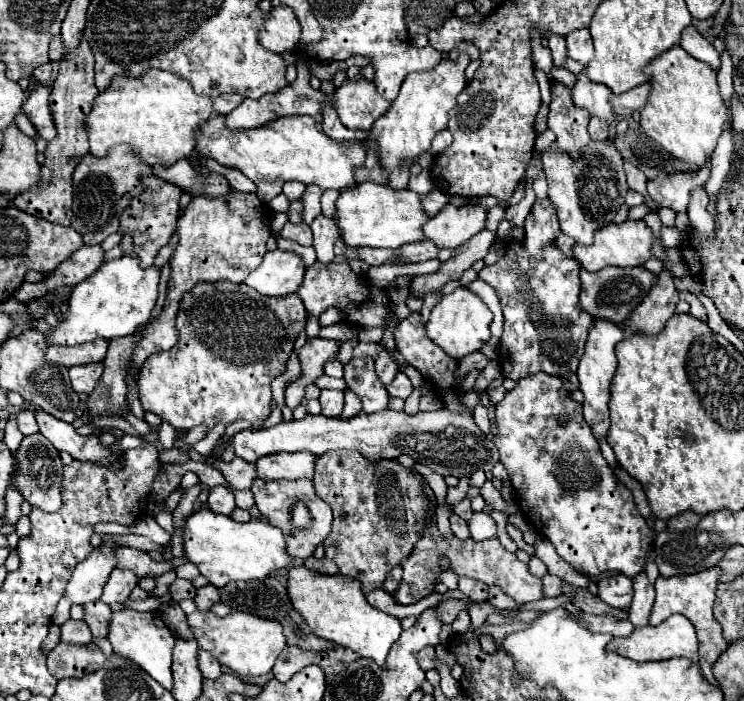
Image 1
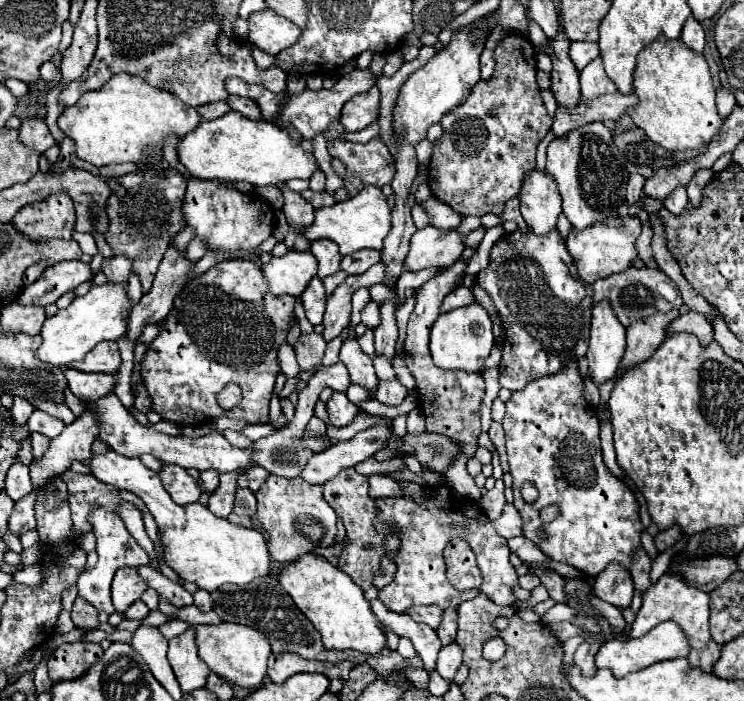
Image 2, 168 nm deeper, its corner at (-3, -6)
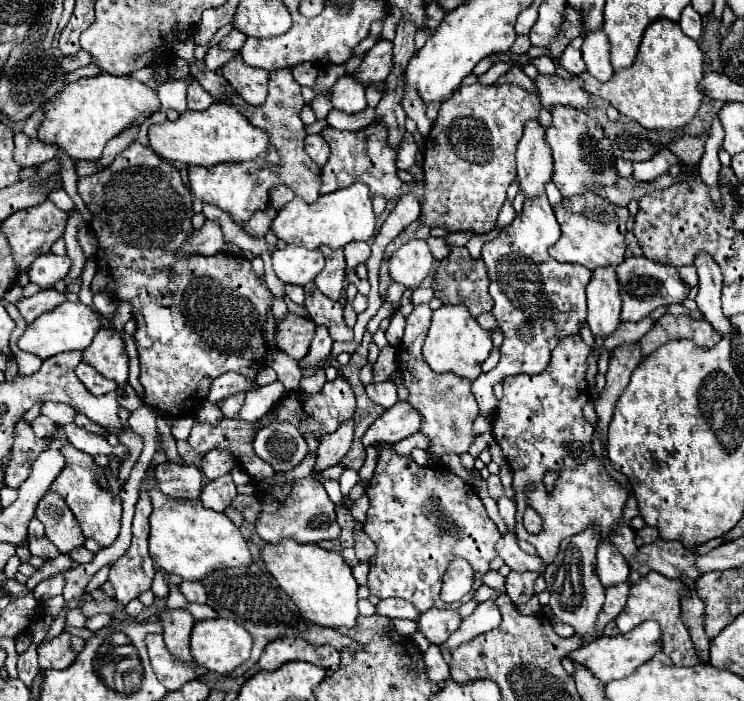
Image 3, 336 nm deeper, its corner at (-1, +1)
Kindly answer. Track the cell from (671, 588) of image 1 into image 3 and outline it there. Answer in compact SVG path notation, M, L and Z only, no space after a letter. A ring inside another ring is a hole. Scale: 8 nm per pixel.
M656 571L644 575L638 583L632 585L632 593L628 597L628 605L622 613L620 619L616 619L616 625L622 633L628 633L632 631L636 625L644 623L646 619L654 619L660 623L662 627L662 633L664 633L664 639L662 639L662 649L664 653L676 663L676 665L682 665L682 667L690 667L690 665L698 665L700 663L700 655L696 653L696 647L692 643L692 637L690 637L690 629L686 627L686 623L682 621L682 609L680 609L680 601L684 597L684 593L688 593L688 589L684 587L682 581L674 581L674 579L668 579Z

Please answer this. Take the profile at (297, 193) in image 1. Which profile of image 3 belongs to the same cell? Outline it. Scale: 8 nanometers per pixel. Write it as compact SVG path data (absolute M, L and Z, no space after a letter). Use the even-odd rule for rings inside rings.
M378 121L360 129L360 131L338 131L332 127L326 127L320 133L326 143L330 145L330 157L328 163L322 167L322 187L320 187L320 195L330 193L330 191L338 191L344 187L350 187L356 181L362 181L370 187L372 197L374 195L382 195L386 199L392 197L402 197L406 193L416 195L416 199L420 203L424 203L424 183L414 181L414 183L404 183L398 179L396 175L396 153L392 153L390 145L388 145L388 137L386 137L386 129L384 125L380 125Z

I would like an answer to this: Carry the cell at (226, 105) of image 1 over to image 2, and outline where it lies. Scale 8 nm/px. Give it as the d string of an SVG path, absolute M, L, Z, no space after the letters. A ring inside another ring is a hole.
M210 102L210 104L198 106L196 110L198 110L198 114L202 116L202 120L214 120L214 118L224 116L226 112L230 112L230 108L228 108L226 102Z

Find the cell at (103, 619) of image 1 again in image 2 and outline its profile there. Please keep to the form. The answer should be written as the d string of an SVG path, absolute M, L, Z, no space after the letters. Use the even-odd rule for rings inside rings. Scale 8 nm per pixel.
M78 596L74 600L74 608L72 608L72 622L78 626L78 628L94 628L98 624L98 618L96 618L96 610L86 602L82 600L82 596Z

